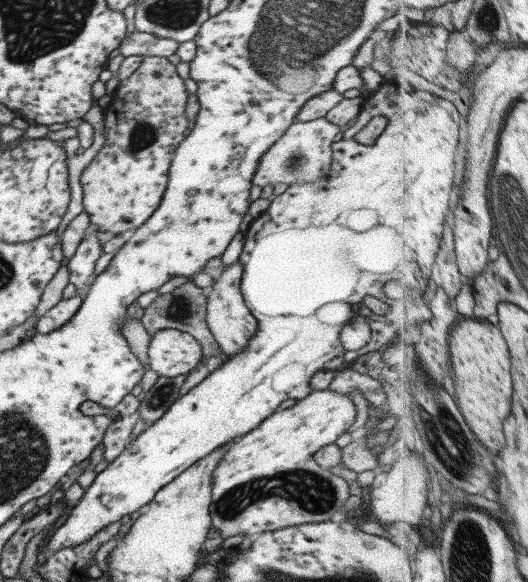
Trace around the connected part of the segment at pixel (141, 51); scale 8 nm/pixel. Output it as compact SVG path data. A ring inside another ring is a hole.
M133 31L120 44L120 54L130 56L168 57L175 54L180 42L172 38L157 38L147 32Z

